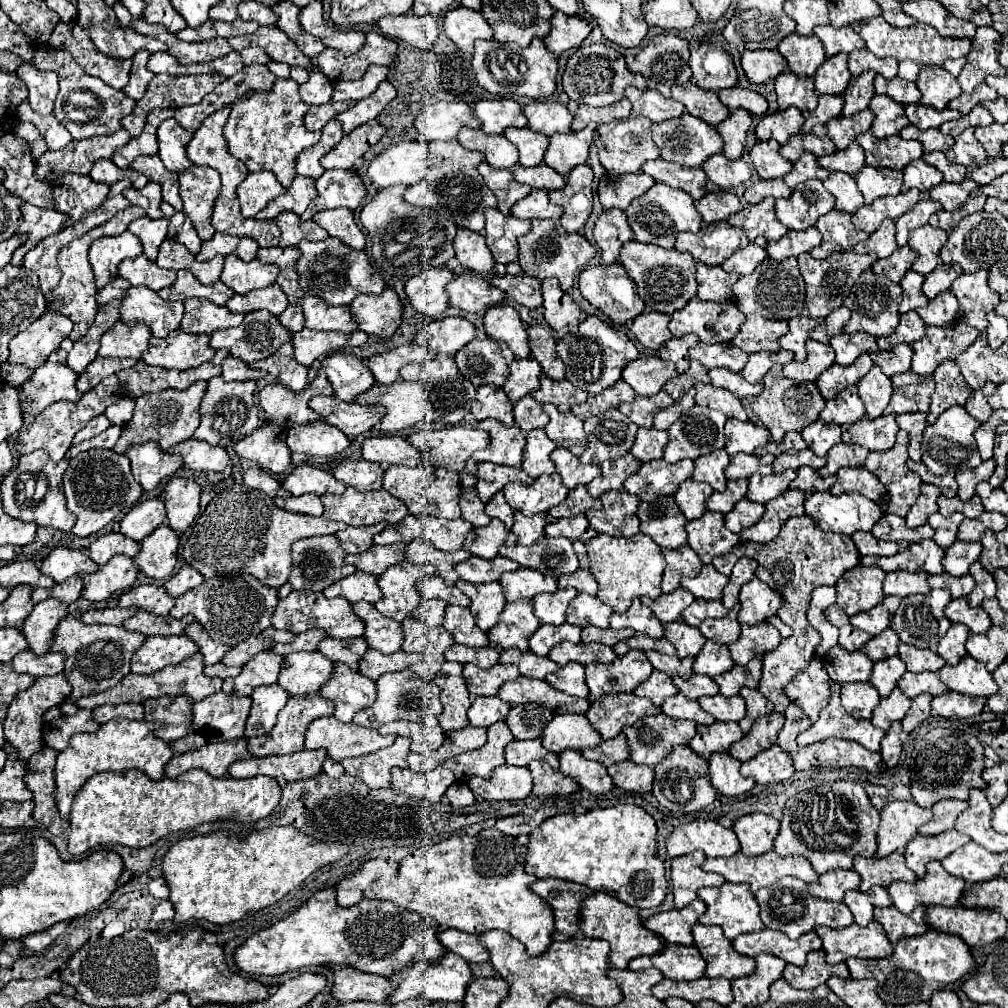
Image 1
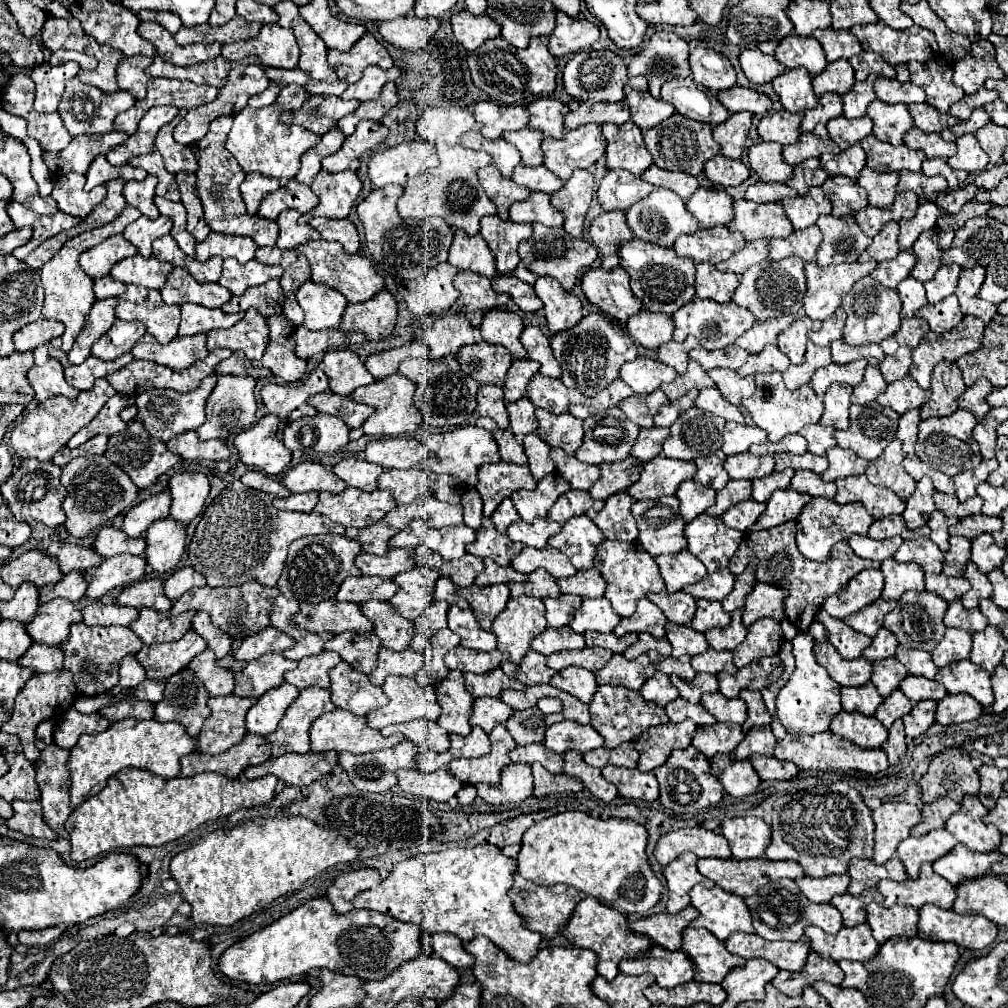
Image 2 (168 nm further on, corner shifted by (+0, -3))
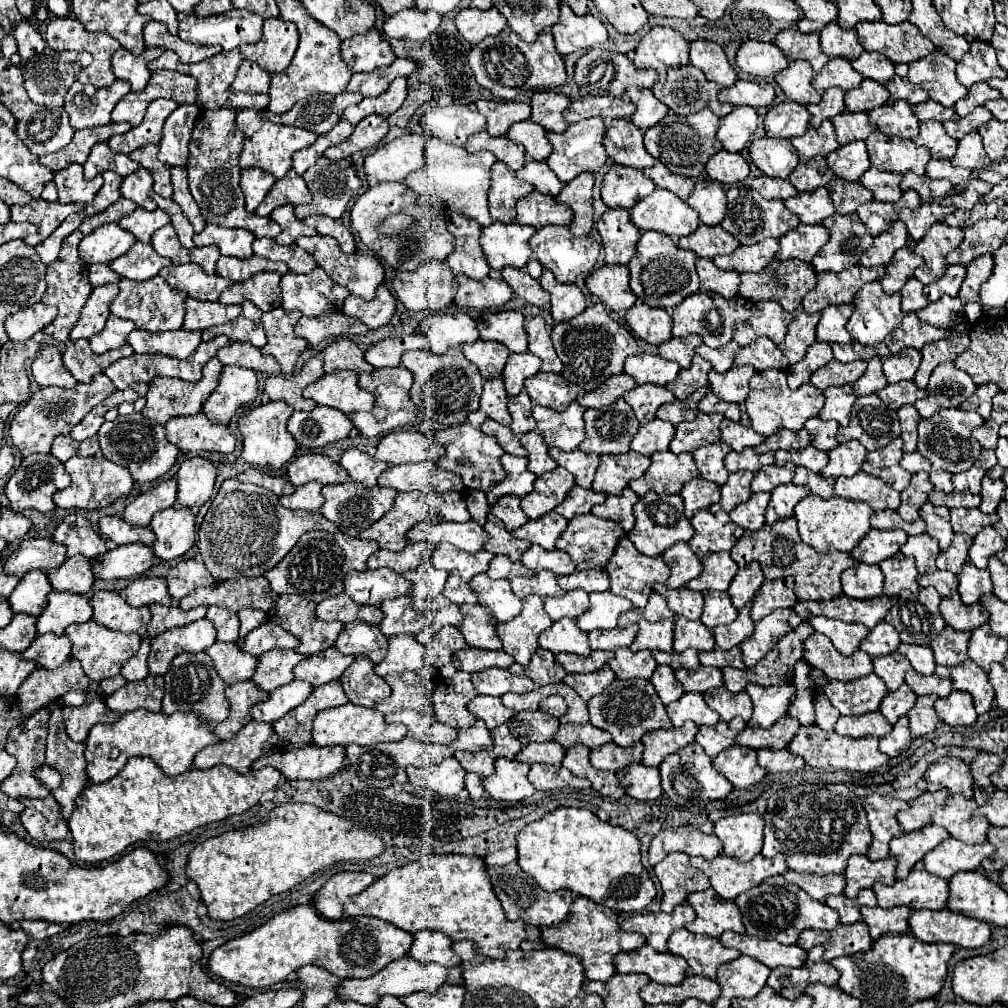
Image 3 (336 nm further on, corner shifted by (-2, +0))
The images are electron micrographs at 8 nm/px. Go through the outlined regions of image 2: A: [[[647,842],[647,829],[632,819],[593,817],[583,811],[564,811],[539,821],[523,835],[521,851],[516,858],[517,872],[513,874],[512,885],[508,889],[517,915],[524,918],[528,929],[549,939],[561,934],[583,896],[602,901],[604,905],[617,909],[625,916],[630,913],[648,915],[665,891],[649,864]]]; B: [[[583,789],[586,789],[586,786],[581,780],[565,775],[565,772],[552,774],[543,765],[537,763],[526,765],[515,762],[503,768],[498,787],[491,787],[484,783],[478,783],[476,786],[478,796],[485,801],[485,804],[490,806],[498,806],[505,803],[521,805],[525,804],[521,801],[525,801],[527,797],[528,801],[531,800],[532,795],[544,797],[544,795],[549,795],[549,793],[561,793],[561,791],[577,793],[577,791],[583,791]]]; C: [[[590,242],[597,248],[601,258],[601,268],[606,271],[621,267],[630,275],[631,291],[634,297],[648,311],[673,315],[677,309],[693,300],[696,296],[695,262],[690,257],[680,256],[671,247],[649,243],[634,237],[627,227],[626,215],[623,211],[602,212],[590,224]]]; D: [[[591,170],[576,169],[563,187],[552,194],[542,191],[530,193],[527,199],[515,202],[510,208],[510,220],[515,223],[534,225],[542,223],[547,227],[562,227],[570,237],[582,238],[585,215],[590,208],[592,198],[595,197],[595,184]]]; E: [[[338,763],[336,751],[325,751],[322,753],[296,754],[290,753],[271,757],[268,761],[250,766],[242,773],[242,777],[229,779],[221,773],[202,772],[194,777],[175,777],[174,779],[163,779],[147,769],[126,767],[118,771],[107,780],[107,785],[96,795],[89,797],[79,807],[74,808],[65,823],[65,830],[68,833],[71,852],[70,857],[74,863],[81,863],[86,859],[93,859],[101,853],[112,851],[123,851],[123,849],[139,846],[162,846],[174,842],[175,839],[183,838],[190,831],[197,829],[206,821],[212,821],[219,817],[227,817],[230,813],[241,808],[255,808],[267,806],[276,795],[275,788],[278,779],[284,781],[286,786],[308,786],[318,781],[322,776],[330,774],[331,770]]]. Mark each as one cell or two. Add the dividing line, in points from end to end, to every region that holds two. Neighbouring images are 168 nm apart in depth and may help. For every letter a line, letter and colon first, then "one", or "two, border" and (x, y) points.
A: two, border (517, 872), (537, 885), (568, 884), (583, 895)
B: two, border (530, 765), (533, 780), (533, 794)
C: two, border (634, 237), (626, 240), (618, 248), (617, 253), (620, 266)
D: two, border (550, 194), (550, 202), (564, 217), (562, 226)
E: two, border (242, 777), (252, 779), (270, 773), (277, 779)

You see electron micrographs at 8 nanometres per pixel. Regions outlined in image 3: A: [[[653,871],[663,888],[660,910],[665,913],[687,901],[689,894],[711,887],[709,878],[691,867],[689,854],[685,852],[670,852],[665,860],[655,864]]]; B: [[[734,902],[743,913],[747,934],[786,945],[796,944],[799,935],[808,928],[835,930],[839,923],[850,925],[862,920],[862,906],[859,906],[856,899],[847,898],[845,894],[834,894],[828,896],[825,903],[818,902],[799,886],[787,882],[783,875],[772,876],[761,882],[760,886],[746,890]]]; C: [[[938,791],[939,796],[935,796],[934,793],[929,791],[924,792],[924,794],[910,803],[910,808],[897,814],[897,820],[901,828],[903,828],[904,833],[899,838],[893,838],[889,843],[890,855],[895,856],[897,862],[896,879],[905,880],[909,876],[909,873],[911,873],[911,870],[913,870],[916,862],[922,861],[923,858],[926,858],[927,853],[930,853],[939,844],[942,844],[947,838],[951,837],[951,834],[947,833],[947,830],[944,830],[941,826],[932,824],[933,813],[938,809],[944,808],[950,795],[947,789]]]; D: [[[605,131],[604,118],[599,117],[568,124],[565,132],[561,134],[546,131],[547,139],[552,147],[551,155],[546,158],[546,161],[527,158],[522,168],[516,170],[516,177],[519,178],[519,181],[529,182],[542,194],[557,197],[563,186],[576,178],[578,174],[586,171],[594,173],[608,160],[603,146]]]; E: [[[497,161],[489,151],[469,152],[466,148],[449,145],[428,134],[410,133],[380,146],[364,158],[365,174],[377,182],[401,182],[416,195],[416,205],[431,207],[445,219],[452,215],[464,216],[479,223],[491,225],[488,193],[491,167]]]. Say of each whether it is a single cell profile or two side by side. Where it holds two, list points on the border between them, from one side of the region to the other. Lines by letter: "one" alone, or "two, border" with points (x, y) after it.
A: one
B: two, border (824, 903), (835, 911), (840, 922)
C: two, border (931, 823), (924, 825), (920, 829), (904, 832)
D: two, border (546, 161), (546, 165), (564, 184)
E: two, border (430, 139), (425, 147), (423, 164), (411, 171), (404, 178), (404, 182)

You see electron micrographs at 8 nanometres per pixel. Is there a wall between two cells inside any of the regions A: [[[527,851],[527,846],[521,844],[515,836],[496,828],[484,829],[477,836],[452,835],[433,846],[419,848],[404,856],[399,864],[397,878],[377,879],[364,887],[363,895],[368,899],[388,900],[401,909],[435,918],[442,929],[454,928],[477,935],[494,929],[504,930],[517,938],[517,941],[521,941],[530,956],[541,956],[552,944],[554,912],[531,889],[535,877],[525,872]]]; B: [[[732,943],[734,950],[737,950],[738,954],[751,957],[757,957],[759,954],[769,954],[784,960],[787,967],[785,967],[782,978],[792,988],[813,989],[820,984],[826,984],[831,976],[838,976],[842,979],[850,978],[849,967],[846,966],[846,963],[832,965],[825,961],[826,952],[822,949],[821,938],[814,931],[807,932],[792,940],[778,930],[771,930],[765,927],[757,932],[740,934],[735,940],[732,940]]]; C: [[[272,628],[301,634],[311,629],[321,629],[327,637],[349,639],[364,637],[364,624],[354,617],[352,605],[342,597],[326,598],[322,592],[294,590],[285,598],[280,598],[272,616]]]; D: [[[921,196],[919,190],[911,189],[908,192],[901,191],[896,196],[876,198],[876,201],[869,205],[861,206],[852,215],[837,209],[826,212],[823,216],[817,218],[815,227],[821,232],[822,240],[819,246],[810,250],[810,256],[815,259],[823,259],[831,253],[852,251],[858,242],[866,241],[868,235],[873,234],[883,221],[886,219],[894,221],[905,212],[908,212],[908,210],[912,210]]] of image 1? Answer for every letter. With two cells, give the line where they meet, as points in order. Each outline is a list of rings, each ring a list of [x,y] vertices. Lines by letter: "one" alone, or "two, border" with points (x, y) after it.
A: one
B: two, border (821, 949), (811, 951), (801, 966), (791, 963), (787, 964)
C: one
D: two, border (851, 215), (851, 222), (867, 235)

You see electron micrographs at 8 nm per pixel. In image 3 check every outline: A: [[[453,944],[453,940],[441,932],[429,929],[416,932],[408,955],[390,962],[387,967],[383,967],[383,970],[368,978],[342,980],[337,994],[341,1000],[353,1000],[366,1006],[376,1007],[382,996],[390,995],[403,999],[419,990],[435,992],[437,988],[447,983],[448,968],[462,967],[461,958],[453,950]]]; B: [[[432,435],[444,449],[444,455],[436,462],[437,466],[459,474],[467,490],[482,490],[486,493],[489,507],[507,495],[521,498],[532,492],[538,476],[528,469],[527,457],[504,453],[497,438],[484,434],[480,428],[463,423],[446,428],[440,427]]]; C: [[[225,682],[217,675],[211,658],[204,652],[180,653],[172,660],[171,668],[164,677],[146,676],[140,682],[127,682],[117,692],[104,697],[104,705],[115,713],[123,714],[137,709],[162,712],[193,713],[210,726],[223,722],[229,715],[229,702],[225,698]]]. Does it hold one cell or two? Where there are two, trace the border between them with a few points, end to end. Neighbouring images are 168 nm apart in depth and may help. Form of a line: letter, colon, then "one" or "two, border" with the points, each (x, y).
A: two, border (407, 955), (411, 955), (418, 961), (440, 963), (447, 968)
B: two, border (504, 453), (499, 459), (503, 478), (497, 481), (486, 493)
C: two, border (164, 677), (163, 694), (160, 703), (161, 710)

